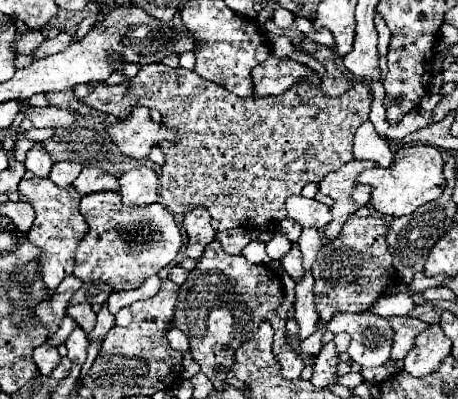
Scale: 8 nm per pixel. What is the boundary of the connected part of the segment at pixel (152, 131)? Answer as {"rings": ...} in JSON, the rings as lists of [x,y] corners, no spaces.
{"rings":[[[137,107],[133,109],[131,117],[119,123],[109,125],[109,135],[117,143],[119,151],[129,157],[145,157],[151,153],[153,147],[165,141],[177,141],[177,133],[167,129],[163,123],[155,123],[149,117],[149,109]]]}

